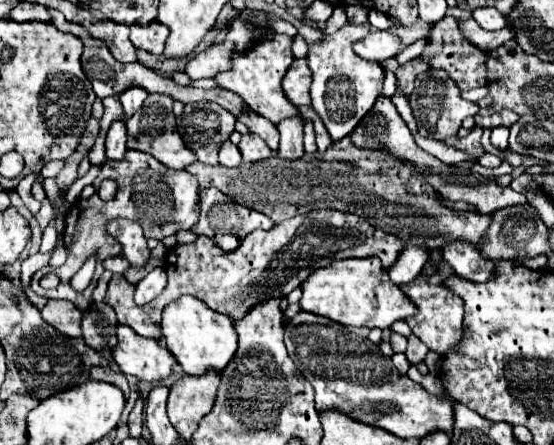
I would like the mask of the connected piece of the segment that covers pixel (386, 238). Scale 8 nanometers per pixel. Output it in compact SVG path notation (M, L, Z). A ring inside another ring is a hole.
M313 210L275 224L267 232L255 230L255 234L249 234L231 254L219 250L211 238L199 236L197 242L175 248L175 272L173 268L167 268L169 284L153 302L137 306L133 300L135 286L119 274L111 278L105 302L117 312L119 324L131 326L139 336L159 340L163 308L183 294L193 294L211 310L221 312L231 320L241 320L253 306L271 298L285 298L291 290L299 288L313 270L325 268L327 262L377 256L383 262L383 268L389 268L403 246L405 244L401 238L359 220L355 214L345 214L339 210Z

